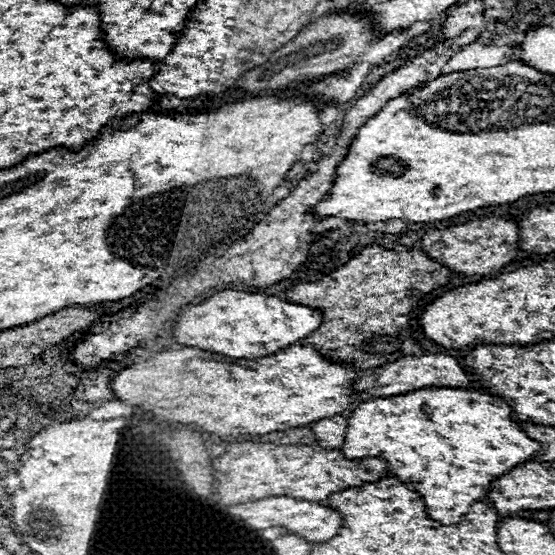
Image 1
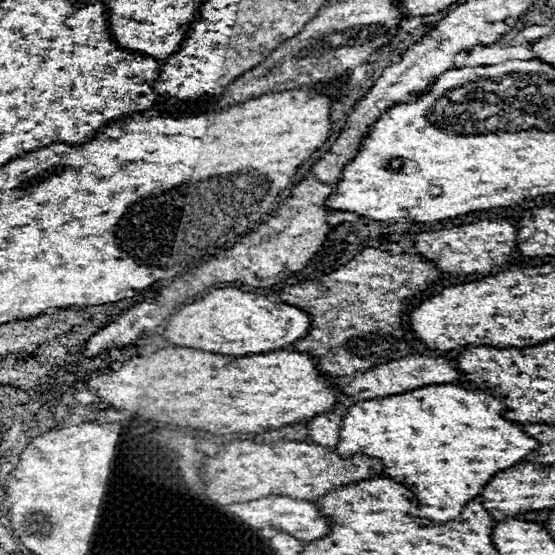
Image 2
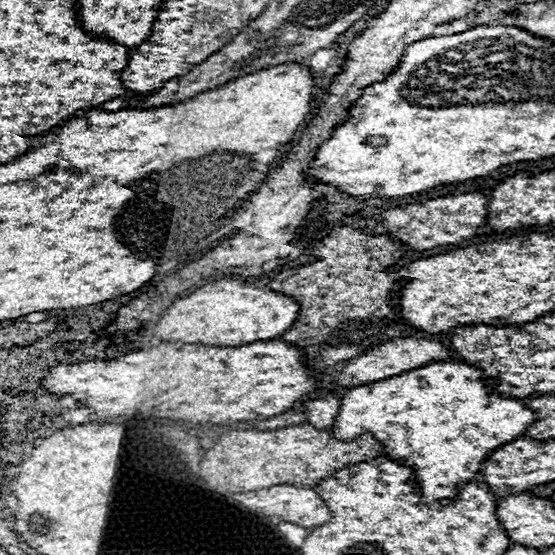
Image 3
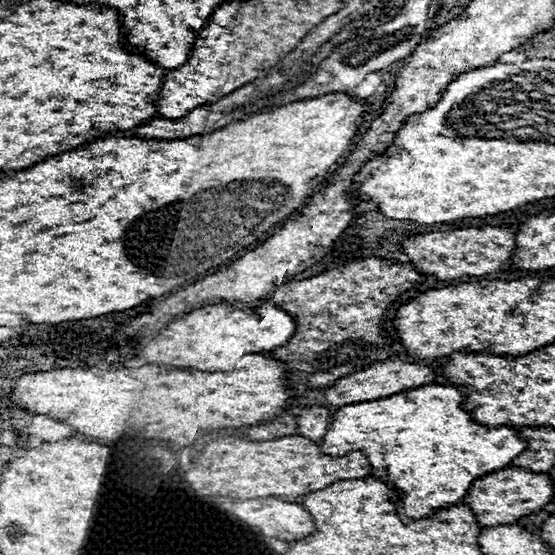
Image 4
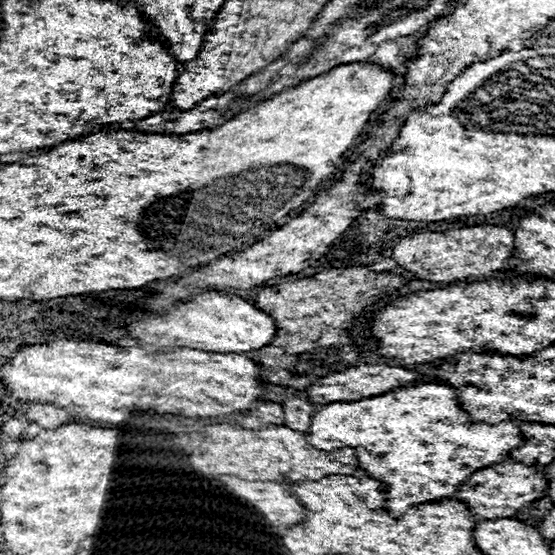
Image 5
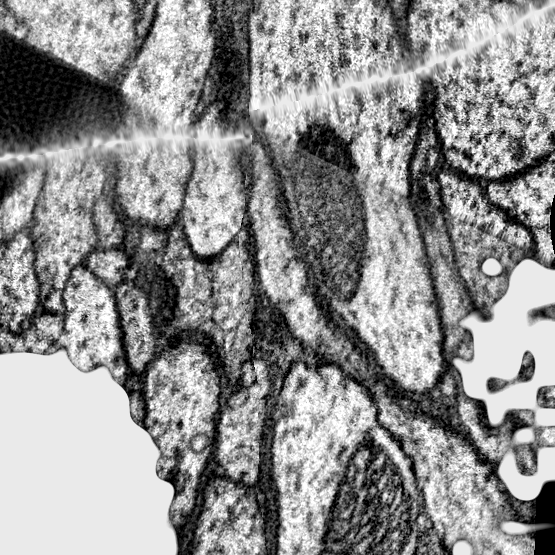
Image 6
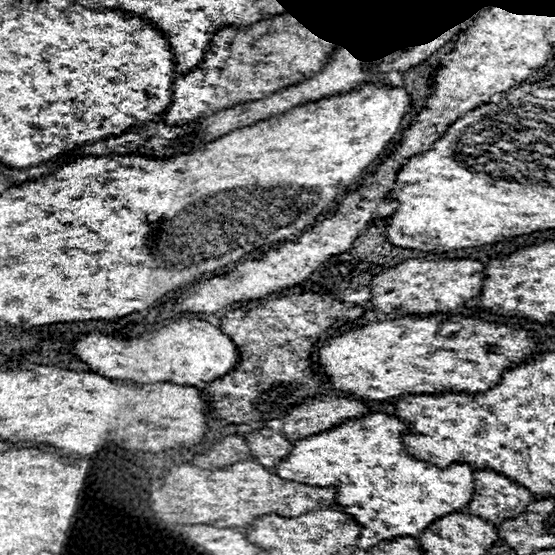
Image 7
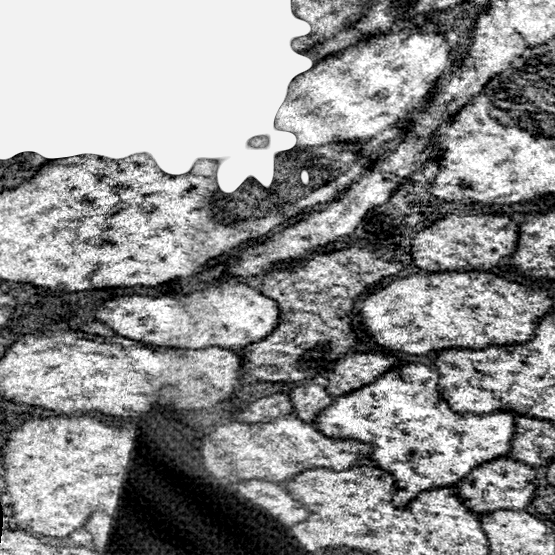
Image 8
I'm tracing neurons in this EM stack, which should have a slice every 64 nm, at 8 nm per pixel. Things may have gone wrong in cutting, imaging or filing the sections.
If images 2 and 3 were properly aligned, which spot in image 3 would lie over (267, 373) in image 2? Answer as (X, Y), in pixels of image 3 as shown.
(267, 362)

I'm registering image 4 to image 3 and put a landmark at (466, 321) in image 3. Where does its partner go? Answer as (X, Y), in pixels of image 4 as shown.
(469, 346)

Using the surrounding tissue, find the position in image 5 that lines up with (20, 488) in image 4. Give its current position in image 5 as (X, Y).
(29, 482)

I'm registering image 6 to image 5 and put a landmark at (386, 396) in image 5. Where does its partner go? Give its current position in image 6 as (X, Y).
(117, 359)

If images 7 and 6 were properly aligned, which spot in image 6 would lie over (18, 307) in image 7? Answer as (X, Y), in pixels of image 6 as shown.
(272, 6)

